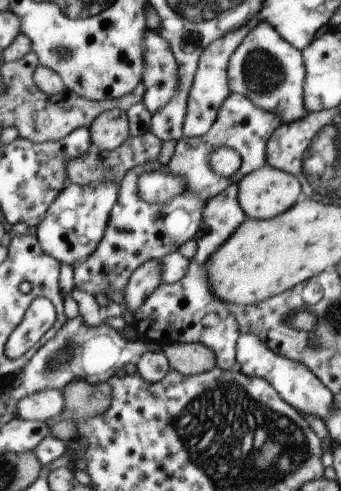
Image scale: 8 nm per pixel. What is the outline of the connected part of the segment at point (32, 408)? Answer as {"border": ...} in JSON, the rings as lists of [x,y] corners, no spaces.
{"border":[[[44,389],[21,398],[16,403],[17,419],[34,422],[53,422],[63,409],[63,398],[57,389]]]}

